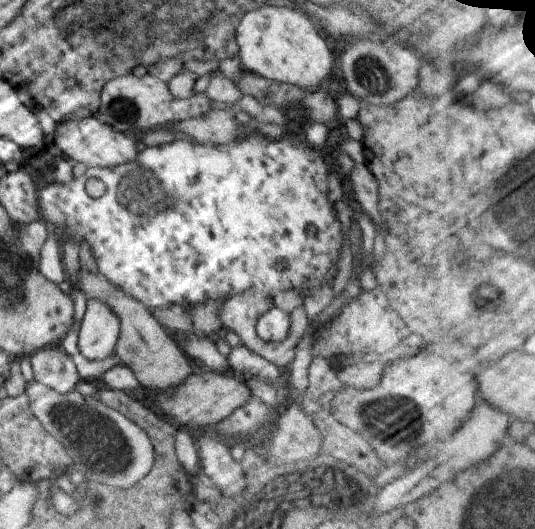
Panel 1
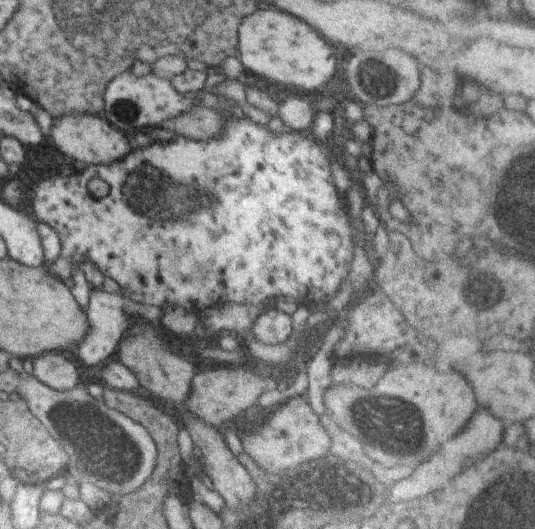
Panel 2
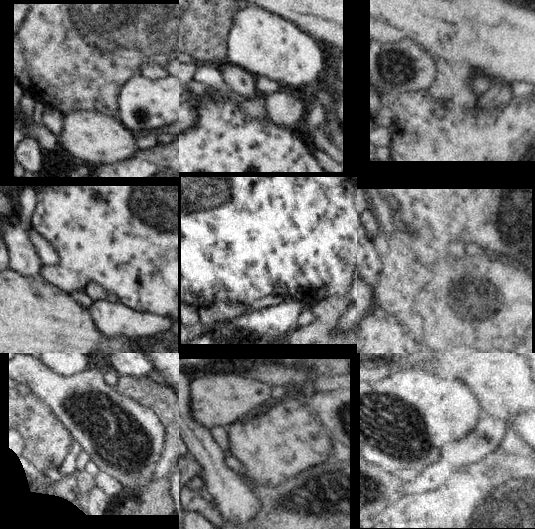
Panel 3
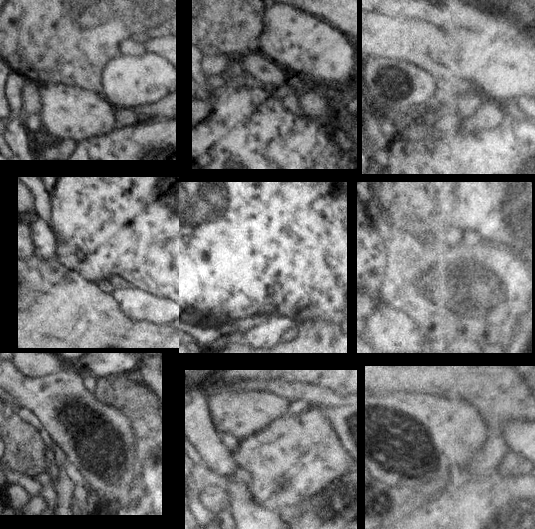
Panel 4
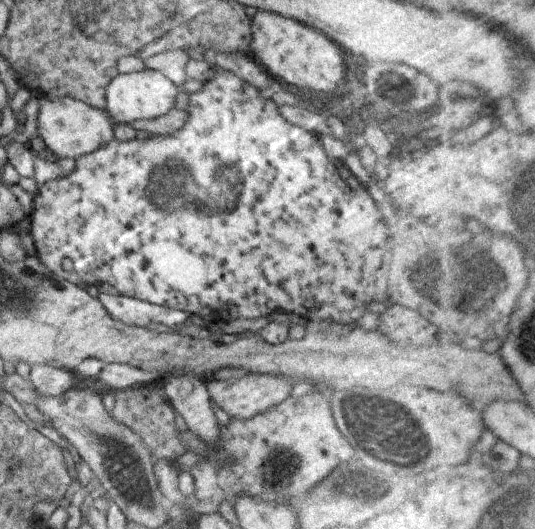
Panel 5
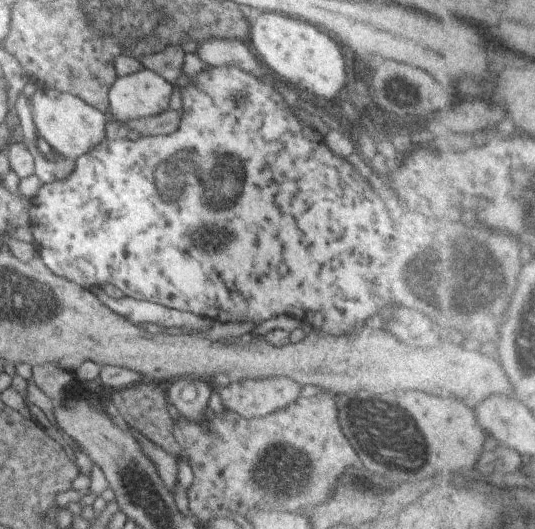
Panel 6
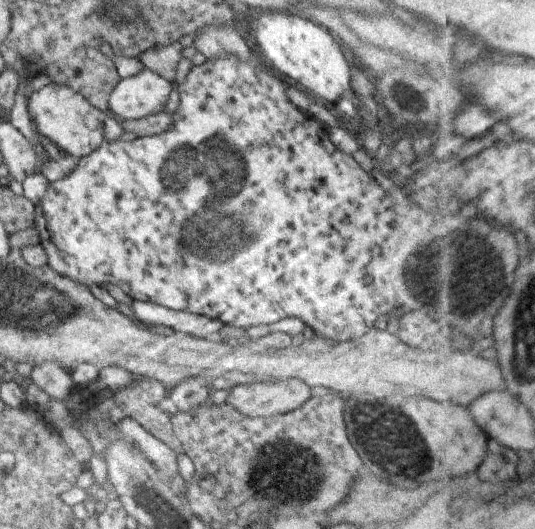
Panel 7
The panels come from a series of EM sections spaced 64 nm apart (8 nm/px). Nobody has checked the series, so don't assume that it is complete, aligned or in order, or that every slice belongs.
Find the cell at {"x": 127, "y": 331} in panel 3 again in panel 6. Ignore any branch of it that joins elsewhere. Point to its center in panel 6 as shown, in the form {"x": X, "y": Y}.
{"x": 138, "y": 312}

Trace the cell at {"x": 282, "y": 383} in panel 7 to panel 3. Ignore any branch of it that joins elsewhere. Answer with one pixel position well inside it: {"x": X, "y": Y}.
{"x": 217, "y": 399}

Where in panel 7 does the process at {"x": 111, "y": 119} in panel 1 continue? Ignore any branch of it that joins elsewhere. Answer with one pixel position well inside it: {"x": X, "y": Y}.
{"x": 135, "y": 98}

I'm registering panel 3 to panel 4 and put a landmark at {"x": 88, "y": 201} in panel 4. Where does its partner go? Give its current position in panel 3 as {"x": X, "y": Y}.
{"x": 69, "y": 215}

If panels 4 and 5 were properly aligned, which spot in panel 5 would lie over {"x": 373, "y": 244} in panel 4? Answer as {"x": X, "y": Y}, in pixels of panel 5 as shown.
{"x": 377, "y": 239}

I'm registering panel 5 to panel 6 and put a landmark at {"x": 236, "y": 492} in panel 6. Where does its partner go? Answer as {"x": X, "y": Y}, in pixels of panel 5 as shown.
{"x": 236, "y": 492}

